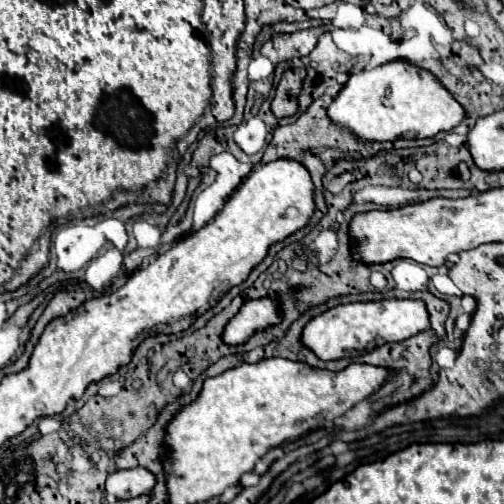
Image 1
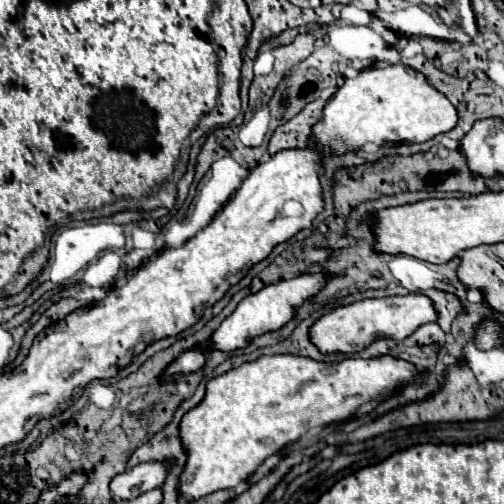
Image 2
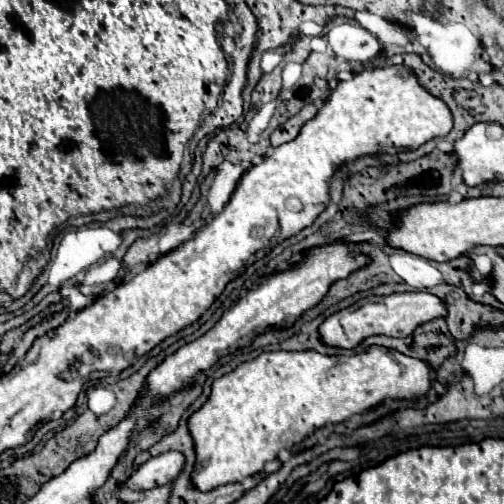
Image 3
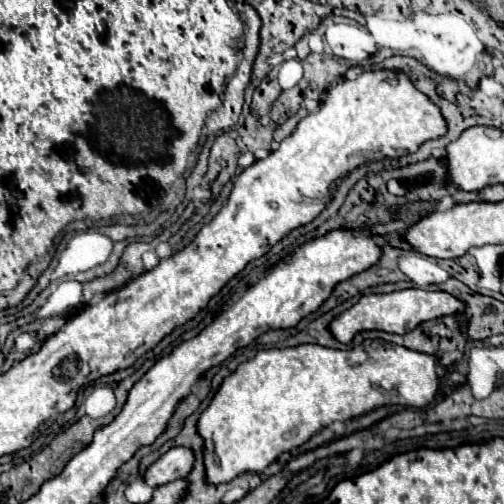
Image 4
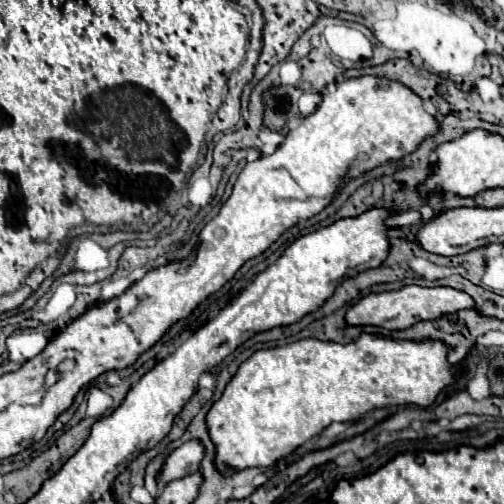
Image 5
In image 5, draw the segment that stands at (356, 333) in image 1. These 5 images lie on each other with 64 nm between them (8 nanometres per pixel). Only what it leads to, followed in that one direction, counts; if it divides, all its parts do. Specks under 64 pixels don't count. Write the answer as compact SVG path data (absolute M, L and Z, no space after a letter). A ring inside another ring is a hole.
M404 286L392 292L368 294L358 304L346 312L346 324L350 326L380 326L386 330L406 330L420 320L436 320L446 314L454 314L464 308L474 308L474 300L454 288L422 288L422 286Z

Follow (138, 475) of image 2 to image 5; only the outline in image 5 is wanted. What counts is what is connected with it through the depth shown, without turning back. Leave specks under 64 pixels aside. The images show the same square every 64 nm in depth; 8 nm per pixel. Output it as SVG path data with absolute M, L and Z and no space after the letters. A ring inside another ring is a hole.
M190 440L182 444L180 448L172 450L164 460L164 468L158 472L158 482L166 484L198 472L202 456L204 456L204 446L198 440Z

